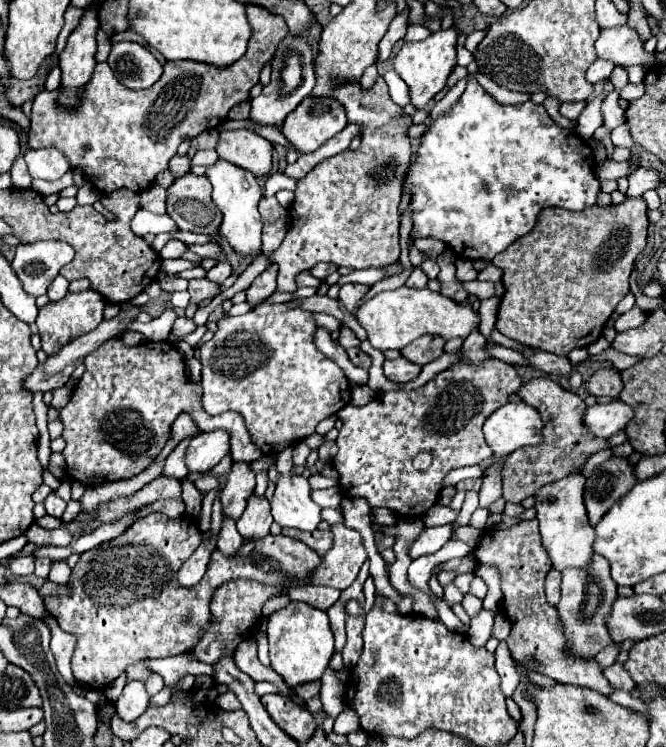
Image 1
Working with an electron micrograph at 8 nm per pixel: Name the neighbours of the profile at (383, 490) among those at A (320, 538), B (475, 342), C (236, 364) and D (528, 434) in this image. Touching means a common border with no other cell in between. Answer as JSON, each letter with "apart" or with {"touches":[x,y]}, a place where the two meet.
{"A":"apart","B":{"touches":[475,362]},"C":{"touches":[343,407]},"D":{"touches":[484,424]}}

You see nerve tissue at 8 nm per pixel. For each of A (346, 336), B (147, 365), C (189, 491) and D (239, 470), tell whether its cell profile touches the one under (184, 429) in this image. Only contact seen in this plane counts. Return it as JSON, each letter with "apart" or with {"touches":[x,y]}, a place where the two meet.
{"A":"apart","B":{"touches":[171,427]},"C":"apart","D":"apart"}

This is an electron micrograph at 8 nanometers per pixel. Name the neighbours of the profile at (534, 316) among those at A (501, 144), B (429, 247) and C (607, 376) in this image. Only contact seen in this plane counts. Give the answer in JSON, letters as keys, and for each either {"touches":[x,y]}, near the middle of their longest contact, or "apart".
{"A":{"touches":[536,223]},"B":"apart","C":"apart"}

